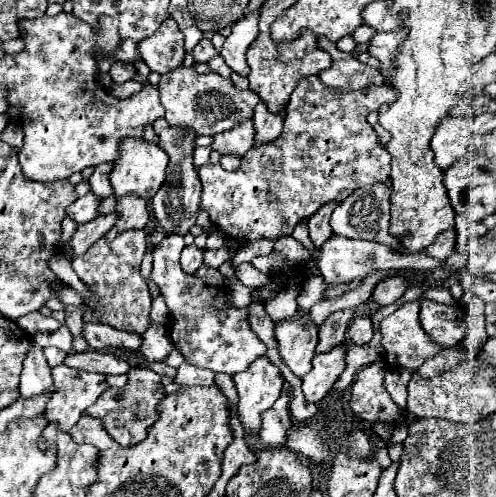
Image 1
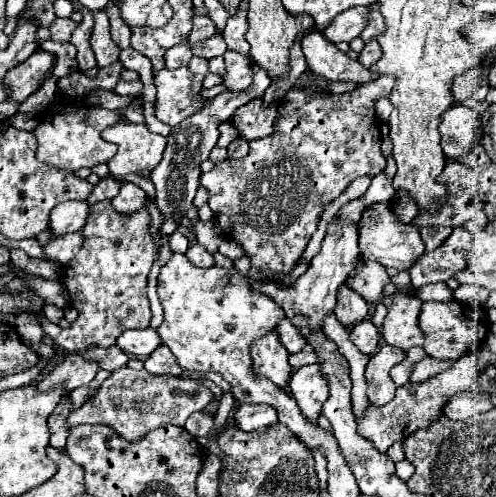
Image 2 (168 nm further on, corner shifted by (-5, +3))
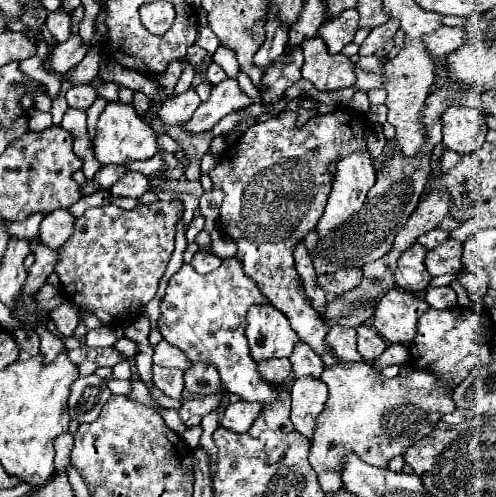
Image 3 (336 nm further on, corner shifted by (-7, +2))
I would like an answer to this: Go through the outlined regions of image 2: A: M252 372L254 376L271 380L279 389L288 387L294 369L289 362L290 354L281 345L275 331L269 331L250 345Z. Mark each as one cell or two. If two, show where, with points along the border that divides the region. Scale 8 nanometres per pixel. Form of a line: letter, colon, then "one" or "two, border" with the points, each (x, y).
A: one

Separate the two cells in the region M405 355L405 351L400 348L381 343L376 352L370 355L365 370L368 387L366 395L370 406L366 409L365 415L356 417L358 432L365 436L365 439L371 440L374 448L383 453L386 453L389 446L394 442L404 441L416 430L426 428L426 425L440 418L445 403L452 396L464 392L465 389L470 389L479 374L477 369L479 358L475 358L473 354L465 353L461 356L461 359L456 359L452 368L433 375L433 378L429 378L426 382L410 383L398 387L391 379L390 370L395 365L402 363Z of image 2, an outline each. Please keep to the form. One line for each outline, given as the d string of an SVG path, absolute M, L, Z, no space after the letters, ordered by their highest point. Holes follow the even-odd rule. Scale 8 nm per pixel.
M381 343L376 352L370 355L365 370L366 395L370 405L381 407L393 400L398 386L391 379L390 370L402 363L405 355L405 351L386 343Z
M465 353L461 359L456 359L452 368L433 375L433 378L429 378L426 382L397 387L395 397L389 403L381 407L370 405L366 409L365 415L356 417L359 434L365 436L365 439L371 440L374 448L377 448L379 452L386 453L394 442L404 441L416 430L426 428L426 425L440 418L445 403L452 396L464 392L465 389L470 389L479 374L477 364L479 364L479 358Z

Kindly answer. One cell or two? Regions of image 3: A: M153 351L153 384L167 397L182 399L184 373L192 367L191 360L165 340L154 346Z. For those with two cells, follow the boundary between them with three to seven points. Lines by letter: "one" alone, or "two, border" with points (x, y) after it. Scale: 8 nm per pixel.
A: two, border (154, 365), (176, 367), (183, 374)

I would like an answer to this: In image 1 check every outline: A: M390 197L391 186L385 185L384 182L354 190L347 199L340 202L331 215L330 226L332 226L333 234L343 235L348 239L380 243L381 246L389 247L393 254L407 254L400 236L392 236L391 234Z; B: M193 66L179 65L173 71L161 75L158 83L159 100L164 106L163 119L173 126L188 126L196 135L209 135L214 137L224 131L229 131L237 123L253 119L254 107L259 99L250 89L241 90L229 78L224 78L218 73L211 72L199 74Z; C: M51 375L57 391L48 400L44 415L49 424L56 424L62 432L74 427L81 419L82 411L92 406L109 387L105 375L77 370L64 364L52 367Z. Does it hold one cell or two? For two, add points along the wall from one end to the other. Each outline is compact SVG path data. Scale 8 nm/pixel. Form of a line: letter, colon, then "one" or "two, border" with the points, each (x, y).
A: one
B: one
C: one

